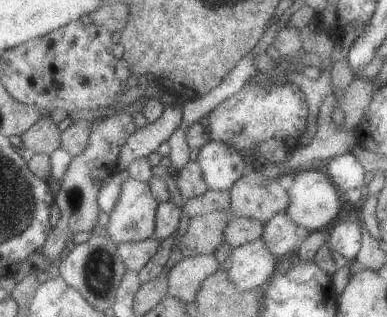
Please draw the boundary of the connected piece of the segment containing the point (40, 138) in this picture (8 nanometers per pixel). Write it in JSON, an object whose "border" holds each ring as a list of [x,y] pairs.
{"border":[[[55,115],[40,119],[31,130],[22,136],[24,147],[33,149],[38,154],[51,154],[62,148],[63,133]]]}

